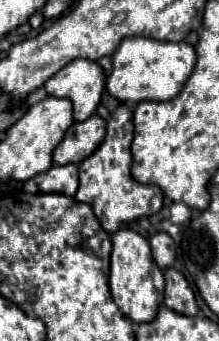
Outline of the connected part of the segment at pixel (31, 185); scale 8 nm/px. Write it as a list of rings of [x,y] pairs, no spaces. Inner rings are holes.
[[[53,165],[49,171],[39,173],[25,181],[23,189],[29,193],[63,193],[75,195],[79,187],[77,165]]]

